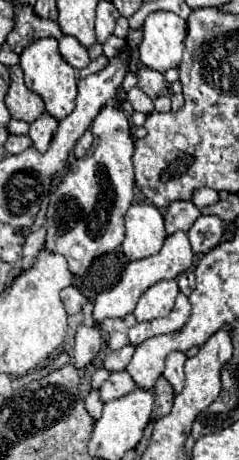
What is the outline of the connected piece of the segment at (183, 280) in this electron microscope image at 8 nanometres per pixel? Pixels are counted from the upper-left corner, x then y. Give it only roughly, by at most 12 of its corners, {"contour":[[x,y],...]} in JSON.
{"contour":[[193,271],[179,275],[179,291],[183,295],[191,295],[195,289]]}

